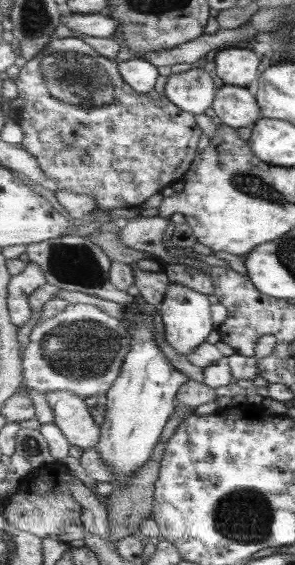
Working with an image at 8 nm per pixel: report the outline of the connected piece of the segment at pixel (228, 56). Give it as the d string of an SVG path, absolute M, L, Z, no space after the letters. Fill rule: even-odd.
M229 46L212 55L216 75L225 85L247 88L252 82L259 81L260 58L252 49Z

